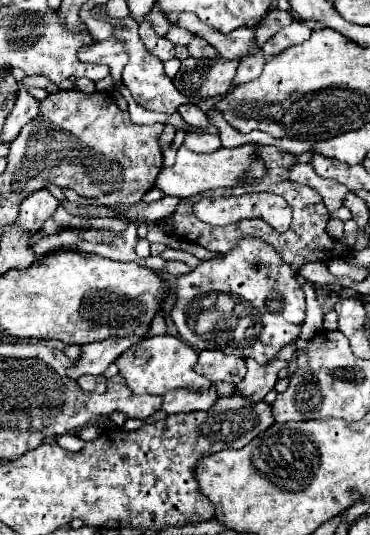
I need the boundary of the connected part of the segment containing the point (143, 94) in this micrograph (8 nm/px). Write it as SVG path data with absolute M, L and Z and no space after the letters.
M130 17L126 19L118 19L118 25L112 29L114 37L120 39L124 43L124 49L128 51L128 65L122 71L122 81L128 87L128 91L132 93L132 97L136 99L138 105L152 109L152 111L162 111L162 113L174 113L182 103L188 103L188 97L184 97L174 83L166 77L164 69L162 69L162 61L156 59L154 55L148 55L148 51L144 51L144 41L138 35L138 23L132 21Z

